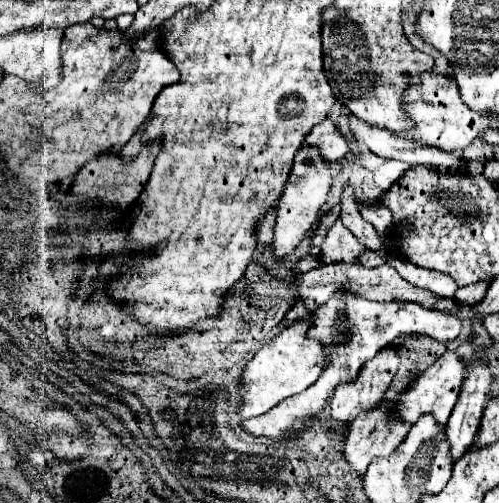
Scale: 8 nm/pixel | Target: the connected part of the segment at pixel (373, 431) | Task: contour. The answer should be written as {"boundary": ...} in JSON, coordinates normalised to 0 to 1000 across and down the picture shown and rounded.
{"boundary":[[[768,793],[768,801],[756,805],[756,813],[739,813],[739,821],[723,821],[723,829],[715,829],[715,837],[703,841],[695,885],[691,885],[691,913],[719,944],[731,944],[735,924],[743,920],[747,909],[784,905],[788,893],[804,881],[804,869],[812,869],[824,853],[824,845],[812,845],[812,837],[792,837],[792,841],[780,837],[780,817],[776,817],[780,809],[788,813],[788,793]]]}

